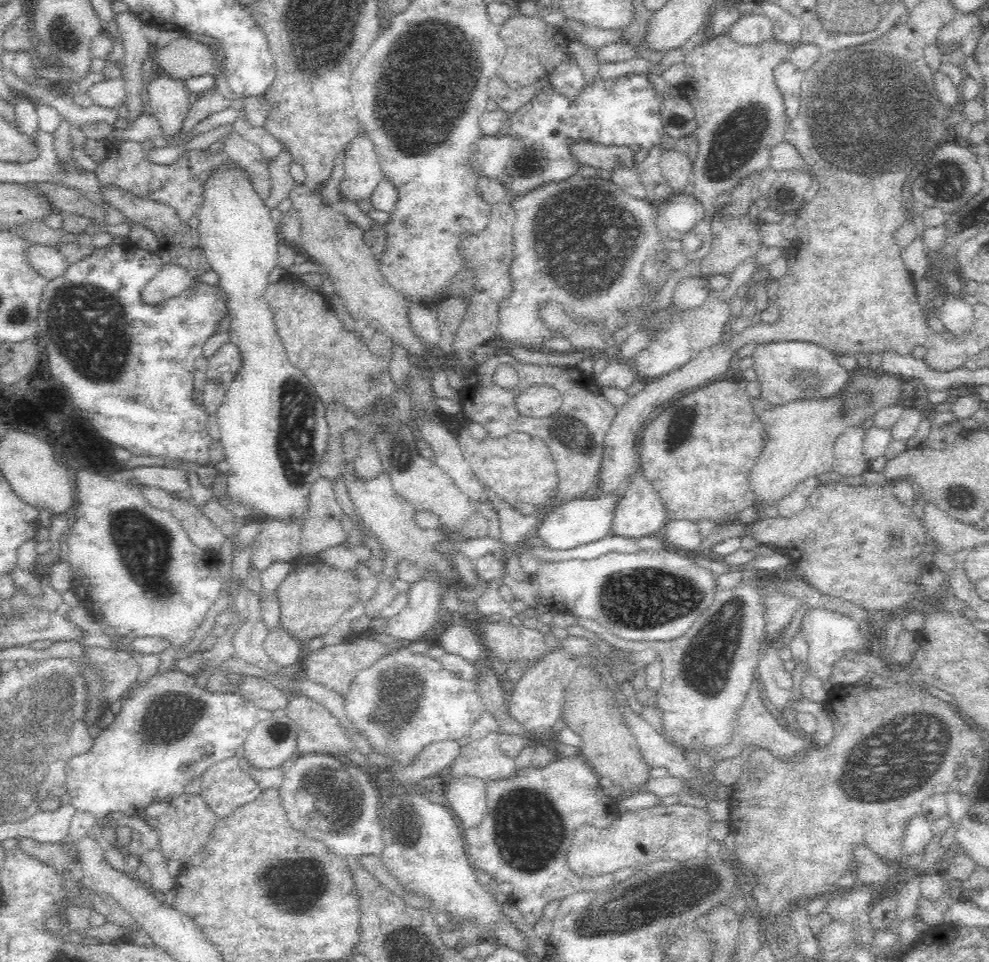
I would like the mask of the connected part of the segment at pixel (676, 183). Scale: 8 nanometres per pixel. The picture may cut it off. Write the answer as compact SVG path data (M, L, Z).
M674 148L666 150L660 156L660 172L662 172L664 180L674 188L676 194L682 192L686 188L686 184L690 182L692 170L694 170L694 164L690 162L690 158L682 152L676 152Z

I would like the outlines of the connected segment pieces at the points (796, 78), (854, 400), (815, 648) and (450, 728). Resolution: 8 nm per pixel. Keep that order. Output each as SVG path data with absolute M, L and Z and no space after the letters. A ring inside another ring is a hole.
M784 62L784 66L776 68L776 84L780 86L784 94L784 104L786 104L786 114L790 120L796 120L802 108L802 78L804 72L794 68L794 64Z
M856 368L852 372L852 388L834 402L792 402L786 406L768 406L760 396L750 398L756 416L764 424L764 448L748 476L748 486L754 492L756 504L762 504L762 508L776 506L804 478L828 472L828 466L834 462L836 438L846 426L864 424L876 412L898 404L898 400L906 396L902 390L902 378L882 372L878 374L880 376Z
M834 606L834 608L808 608L800 630L802 630L806 642L810 644L808 672L810 672L810 676L814 676L822 682L830 682L834 660L844 658L846 652L866 652L870 646L874 646L872 642L866 642L864 634L858 630L856 620L850 618L848 612L840 606ZM866 644L868 644L868 648L866 648Z
M400 646L360 670L352 678L342 702L344 714L356 728L356 734L364 738L372 752L390 760L386 768L412 766L410 762L414 762L422 750L434 742L468 738L478 716L486 712L474 680L468 682L454 676L442 666L440 660L412 654L408 646ZM396 706L402 716L390 718L390 710Z

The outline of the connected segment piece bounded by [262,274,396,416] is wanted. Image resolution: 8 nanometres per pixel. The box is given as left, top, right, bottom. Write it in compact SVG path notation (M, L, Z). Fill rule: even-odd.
M286 274L276 284L268 284L268 290L262 292L262 302L266 302L272 314L274 334L278 334L290 366L310 380L322 402L346 398L346 408L352 416L364 414L364 410L380 398L392 398L394 402L396 382L390 376L390 360L372 356L368 352L368 342L364 342L360 334L346 330L346 326L338 322L336 314L330 314L332 306L320 292L302 288L294 276ZM378 372L384 378L380 378L378 384L370 382L370 376L376 376Z

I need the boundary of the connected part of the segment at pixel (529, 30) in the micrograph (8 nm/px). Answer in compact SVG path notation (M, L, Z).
M514 14L504 26L500 26L500 36L506 40L506 56L502 60L502 66L498 68L496 76L502 78L504 82L508 82L508 86L512 88L522 88L528 84L534 84L538 80L548 80L550 72L560 66L564 60L568 60L566 56L566 44L570 42L568 38L560 36L560 30L548 22L544 22L544 18L540 16L522 16L522 14Z

